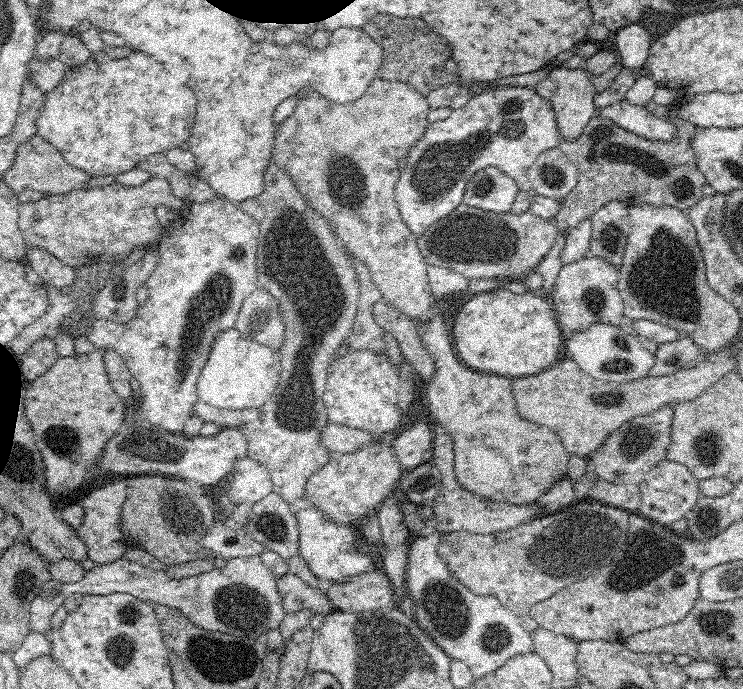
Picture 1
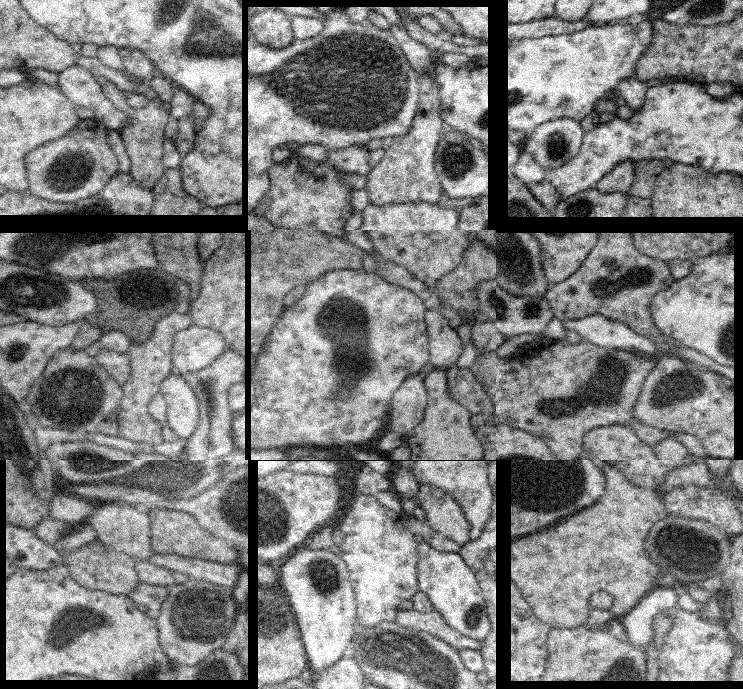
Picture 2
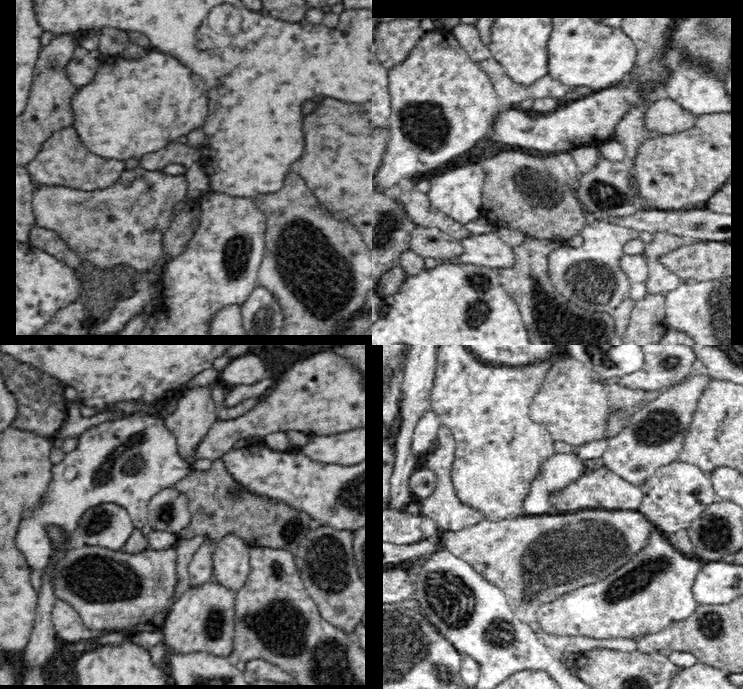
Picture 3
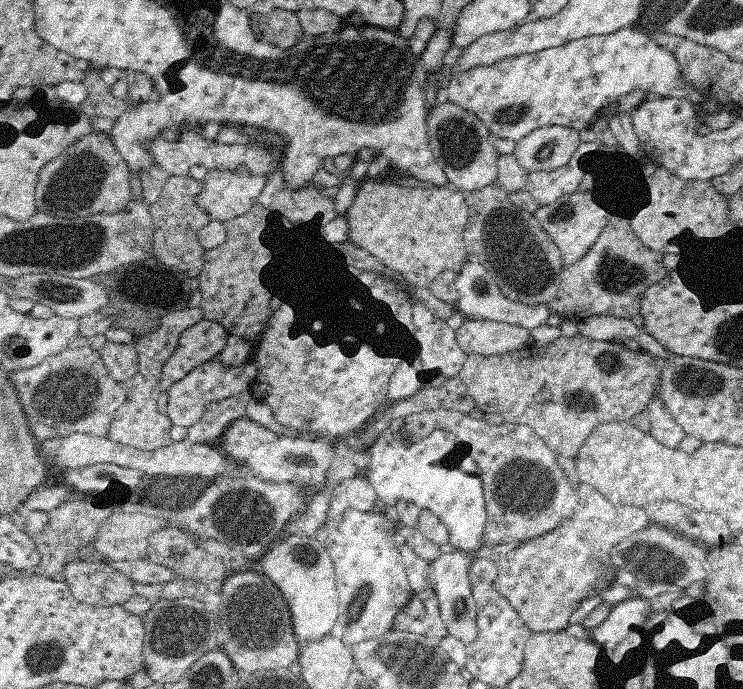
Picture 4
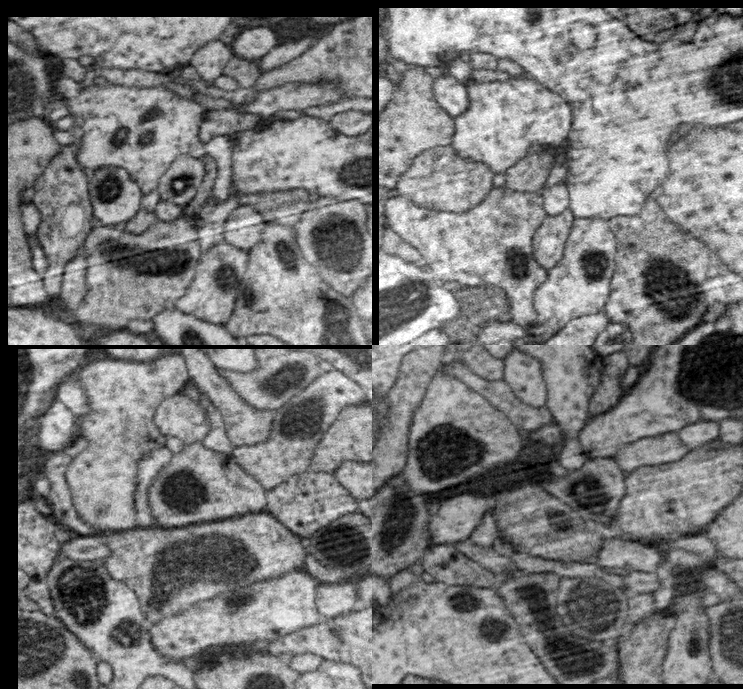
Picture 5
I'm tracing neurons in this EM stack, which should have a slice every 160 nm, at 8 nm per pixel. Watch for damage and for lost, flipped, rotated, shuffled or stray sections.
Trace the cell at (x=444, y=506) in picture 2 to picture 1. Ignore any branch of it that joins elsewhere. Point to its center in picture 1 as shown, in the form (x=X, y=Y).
(x=344, y=157)

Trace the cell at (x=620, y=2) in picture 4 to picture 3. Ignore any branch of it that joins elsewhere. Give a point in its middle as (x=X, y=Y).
(x=248, y=370)

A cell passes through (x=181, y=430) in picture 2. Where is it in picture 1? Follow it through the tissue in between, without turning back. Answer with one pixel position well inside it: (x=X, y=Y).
(x=240, y=375)

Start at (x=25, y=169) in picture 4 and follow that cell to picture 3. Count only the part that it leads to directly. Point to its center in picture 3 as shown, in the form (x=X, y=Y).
(x=49, y=109)

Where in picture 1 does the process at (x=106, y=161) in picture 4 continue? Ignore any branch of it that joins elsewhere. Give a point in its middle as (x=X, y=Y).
(x=39, y=166)

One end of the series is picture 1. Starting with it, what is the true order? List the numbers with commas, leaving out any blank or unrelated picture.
1, 3, 5, 2, 4

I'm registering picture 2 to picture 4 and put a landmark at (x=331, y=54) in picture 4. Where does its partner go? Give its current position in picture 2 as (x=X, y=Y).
(x=323, y=60)

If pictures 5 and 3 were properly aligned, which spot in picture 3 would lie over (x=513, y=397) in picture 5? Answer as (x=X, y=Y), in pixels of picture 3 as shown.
(x=501, y=76)

